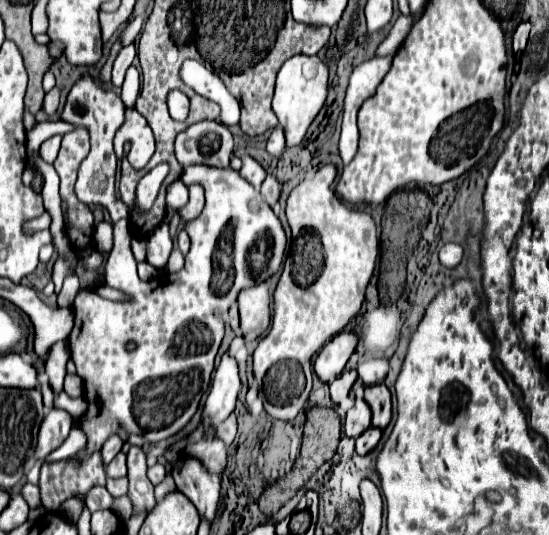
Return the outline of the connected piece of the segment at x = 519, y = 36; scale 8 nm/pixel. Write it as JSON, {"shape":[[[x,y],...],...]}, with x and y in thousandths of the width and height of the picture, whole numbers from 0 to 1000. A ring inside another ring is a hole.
{"shape":[[[947,41],[933,67],[933,92],[936,99],[953,95],[958,90],[962,60],[965,60],[965,41]]]}

